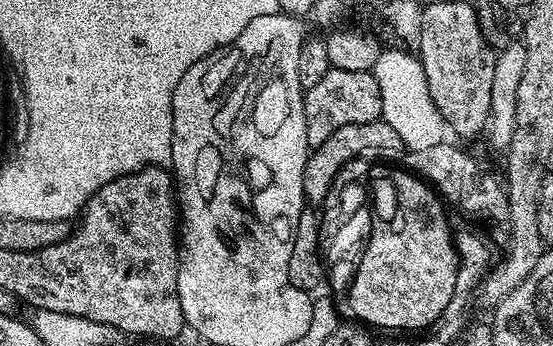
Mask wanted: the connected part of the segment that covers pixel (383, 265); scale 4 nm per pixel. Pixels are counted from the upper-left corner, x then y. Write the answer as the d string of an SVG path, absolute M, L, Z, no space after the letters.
M407 171L391 175L397 191L397 213L371 232L347 295L352 316L372 328L427 327L438 320L454 295L459 257L453 227L447 224L448 212L435 188L415 175Z

